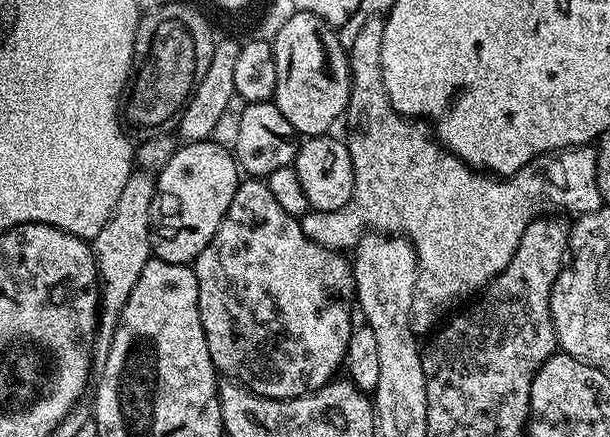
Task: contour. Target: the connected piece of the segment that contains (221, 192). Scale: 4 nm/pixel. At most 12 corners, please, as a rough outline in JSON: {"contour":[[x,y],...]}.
{"contour":[[183,144],[156,174],[150,248],[190,265],[240,184],[233,152]]}

